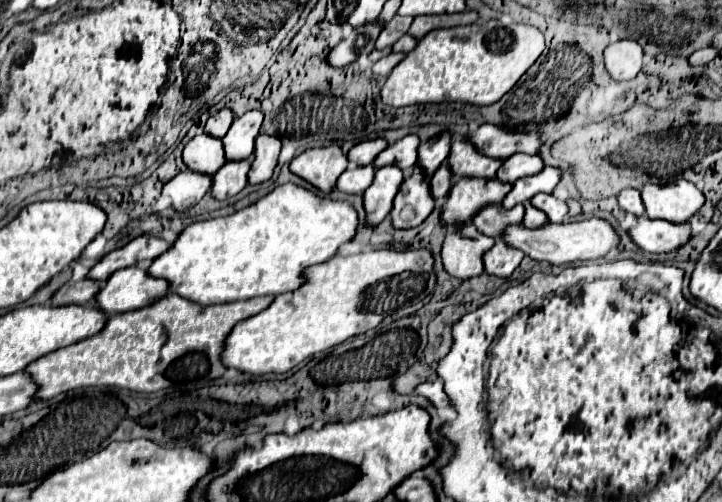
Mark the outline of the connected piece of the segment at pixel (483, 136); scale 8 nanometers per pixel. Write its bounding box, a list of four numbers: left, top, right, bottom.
[468,124,540,160]

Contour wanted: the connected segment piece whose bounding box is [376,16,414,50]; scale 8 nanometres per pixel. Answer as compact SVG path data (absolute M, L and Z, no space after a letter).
M396 16L378 36L378 42L376 42L376 48L382 50L386 46L392 46L396 40L400 40L402 34L408 32L408 28L413 22L413 17L410 16Z

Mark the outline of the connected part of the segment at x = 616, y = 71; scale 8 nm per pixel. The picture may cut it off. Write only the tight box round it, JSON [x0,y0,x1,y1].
[604,40,644,80]

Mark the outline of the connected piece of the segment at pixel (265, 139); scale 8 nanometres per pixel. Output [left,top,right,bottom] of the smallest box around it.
[248,134,280,184]

